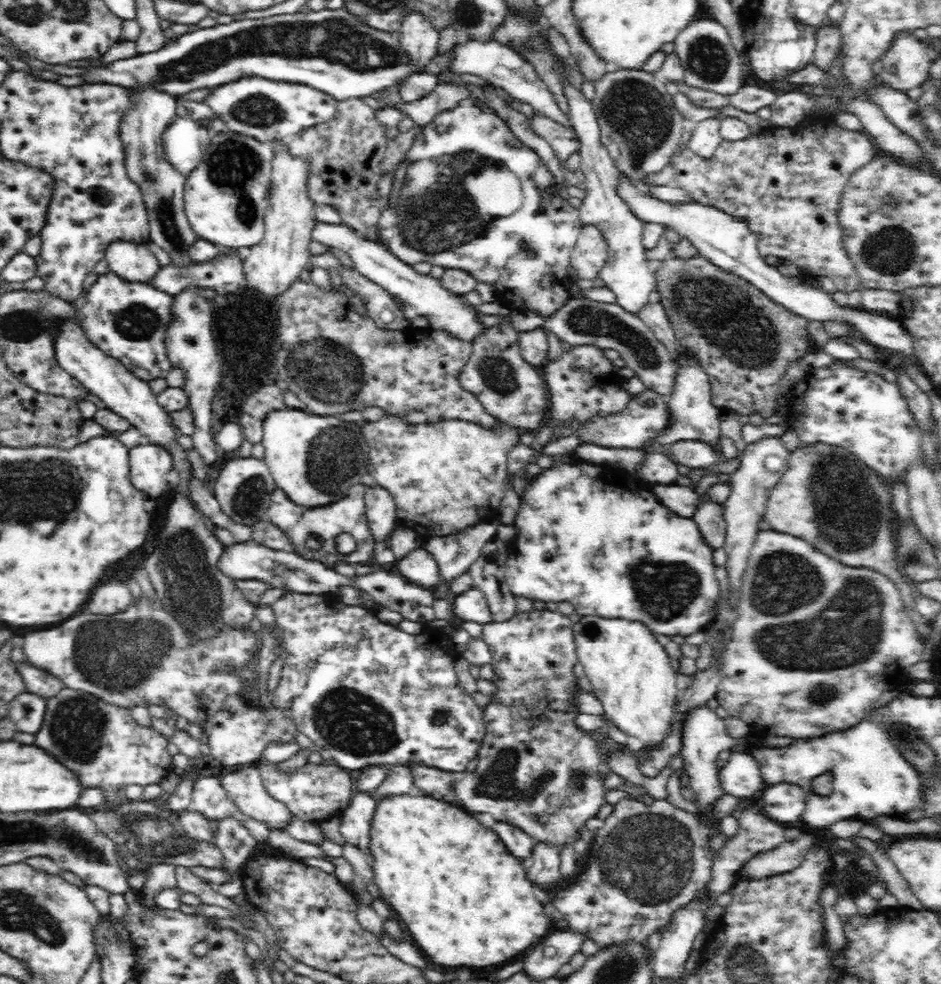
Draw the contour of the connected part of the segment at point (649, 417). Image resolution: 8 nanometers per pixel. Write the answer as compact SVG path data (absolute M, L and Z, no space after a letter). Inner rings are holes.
M644 390L632 395L627 404L616 412L596 412L588 416L584 422L580 422L576 430L579 444L595 444L612 448L640 446L648 436L660 432L666 426L666 418L668 418L666 399L652 390Z

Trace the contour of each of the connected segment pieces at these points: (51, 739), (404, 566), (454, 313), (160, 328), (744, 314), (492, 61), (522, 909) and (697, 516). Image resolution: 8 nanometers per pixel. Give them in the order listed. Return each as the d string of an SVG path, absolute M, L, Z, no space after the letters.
M66 686L60 690L57 695L46 698L42 724L40 724L38 732L34 734L34 738L36 738L36 742L34 742L34 744L36 744L38 748L46 750L46 754L50 754L52 758L56 758L56 760L66 768L66 770L70 770L72 774L76 774L76 778L78 778L78 782L80 782L80 786L82 786L82 788L98 788L98 790L102 790L102 796L104 796L104 798L101 802L104 806L114 806L114 804L118 804L120 800L125 800L124 790L128 788L128 786L132 786L132 784L138 784L143 788L150 784L159 784L162 781L162 778L165 778L169 774L173 766L173 760L167 752L167 738L162 736L162 734L158 734L158 731L153 729L152 726L144 727L136 723L132 718L131 711L129 709L123 709L122 707L108 704L99 698L96 698L96 696L88 694L88 692L68 688Z
M423 548L409 552L397 561L398 572L410 582L425 589L434 589L439 585L438 567L434 557Z
M318 223L315 225L312 240L317 240L327 247L336 247L343 250L352 260L352 267L362 276L369 278L375 284L382 286L395 300L400 303L408 321L412 322L418 316L428 318L429 329L439 333L454 336L457 340L473 343L488 338L493 328L486 328L482 322L482 316L478 306L469 304L464 295L450 291L441 279L434 278L430 274L420 274L402 259L394 257L390 251L374 242L363 238L355 229L347 224L340 223Z
M110 271L99 276L91 286L86 293L86 302L84 302L82 308L76 310L76 316L86 332L86 337L98 348L117 358L138 378L149 381L154 378L166 378L171 369L162 339L169 324L168 306L170 306L172 300L173 298L170 295L156 290L146 283L122 279Z
M697 252L696 255L692 255L689 258L675 256L674 258L666 258L658 261L662 261L662 266L656 270L655 274L655 285L658 289L658 293L660 293L660 302L658 304L662 305L662 309L664 309L666 316L668 316L684 356L690 361L694 361L694 364L698 365L698 368L706 373L711 389L712 405L725 411L736 412L740 415L750 415L755 411L760 413L762 417L772 415L776 408L774 399L777 395L777 383L779 382L779 378L782 376L790 361L806 353L806 325L808 322L801 316L798 316L798 314L790 313L782 305L773 302L766 294L762 293L762 291L753 285L750 285L740 276L730 273L720 268L720 266L716 267L716 265L706 259L701 253Z
M470 39L458 45L454 50L454 72L469 72L487 78L493 86L503 88L513 99L526 102L534 108L537 114L550 117L554 122L573 131L572 121L558 104L555 94L535 71L535 66L527 62L516 51L504 46L498 41L475 41Z
M415 792L413 794L401 794L398 796L392 796L392 798L386 798L386 800L380 800L377 802L377 808L372 815L372 823L370 826L371 843L369 848L369 854L374 861L372 868L374 879L373 882L380 891L380 897L390 904L390 907L400 916L404 928L408 930L408 934L412 936L414 944L418 948L422 948L422 952L436 964L442 964L442 966L472 966L472 968L488 968L488 966L496 966L496 964L504 964L524 952L528 952L532 946L540 944L544 940L544 936L548 934L550 930L550 920L546 918L546 914L542 912L542 906L540 902L536 900L536 894L534 894L534 888L532 888L532 882L528 880L528 872L522 864L522 860L518 856L514 856L506 846L504 842L498 838L496 832L488 830L478 818L466 814L464 810L460 808L454 808L446 802L436 800L430 797L428 794Z
M706 501L700 503L692 516L703 542L713 552L724 547L726 521L723 517L722 504Z

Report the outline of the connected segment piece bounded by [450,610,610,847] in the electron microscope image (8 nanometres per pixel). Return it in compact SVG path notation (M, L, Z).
M517 611L516 616L505 623L485 623L483 640L489 644L495 668L493 681L498 686L496 700L483 710L487 734L478 753L479 763L474 772L457 774L450 791L454 798L474 812L490 812L496 820L511 822L531 834L535 841L551 840L559 847L569 837L575 837L579 827L605 804L601 777L609 769L595 746L594 740L584 729L574 725L573 695L577 680L572 672L577 662L574 622L571 616L556 611Z

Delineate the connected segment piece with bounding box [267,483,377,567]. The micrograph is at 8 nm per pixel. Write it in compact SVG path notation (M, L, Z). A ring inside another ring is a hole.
M362 483L354 484L349 488L348 494L334 502L320 504L320 506L304 506L294 502L285 490L277 486L270 494L267 519L284 529L292 539L295 552L304 558L312 558L312 548L308 546L308 538L320 540L320 550L314 550L314 559L320 559L326 566L333 567L339 561L345 563L364 563L372 558L376 539L372 534L366 512L366 490L368 486ZM342 532L352 534L356 540L356 549L349 554L342 554L335 547L335 538Z

